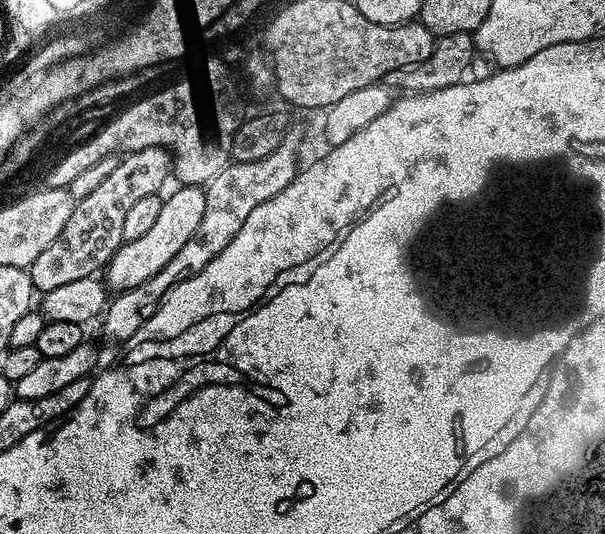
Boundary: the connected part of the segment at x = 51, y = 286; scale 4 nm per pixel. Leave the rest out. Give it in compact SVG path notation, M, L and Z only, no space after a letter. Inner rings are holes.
M150 148L123 155L114 171L94 191L86 194L86 198L76 202L66 226L62 226L62 234L58 234L58 238L54 238L54 242L50 242L50 246L46 246L46 250L42 250L42 254L38 254L38 258L34 258L34 262L27 268L33 289L43 294L55 290L57 286L78 282L78 278L96 276L99 268L100 271L107 269L110 258L114 258L114 254L125 241L122 229L126 223L126 214L140 199L157 195L161 191L160 187L170 180L172 175L173 157L165 148Z

